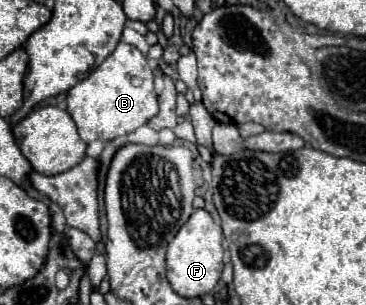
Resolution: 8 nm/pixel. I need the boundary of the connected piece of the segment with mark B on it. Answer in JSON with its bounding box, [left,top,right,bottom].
[67,41,157,143]

